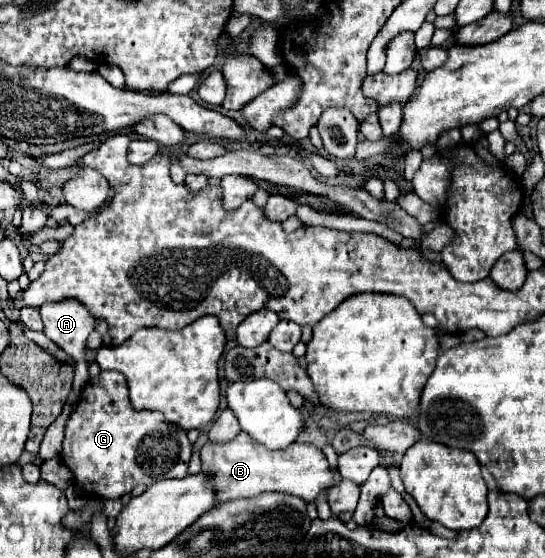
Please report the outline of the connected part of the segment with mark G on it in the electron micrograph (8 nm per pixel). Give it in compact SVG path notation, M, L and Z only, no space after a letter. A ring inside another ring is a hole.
M100 370L96 378L90 378L82 390L82 398L66 424L66 436L62 444L62 460L72 470L76 484L86 492L86 496L98 496L104 500L122 498L132 492L134 486L164 480L164 478L184 478L188 474L192 446L186 438L186 430L176 424L166 422L164 414L158 410L136 410L130 404L128 384L120 372Z

